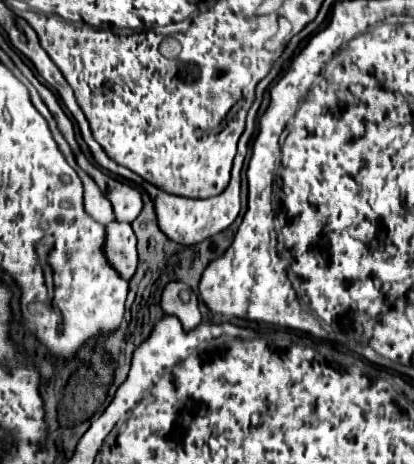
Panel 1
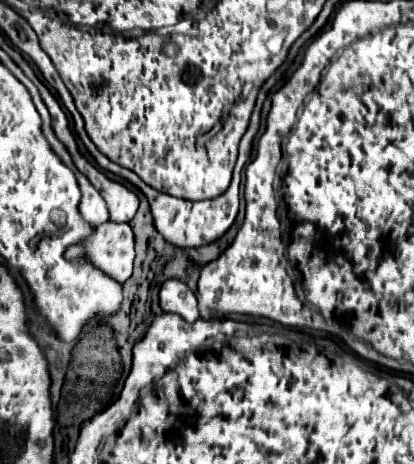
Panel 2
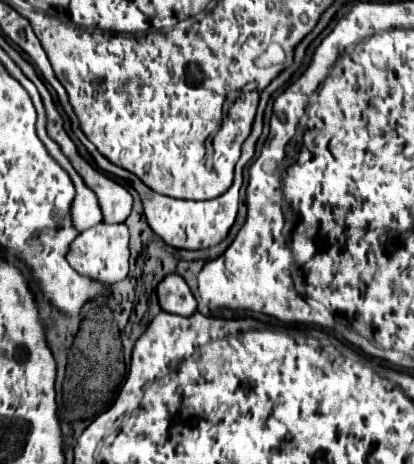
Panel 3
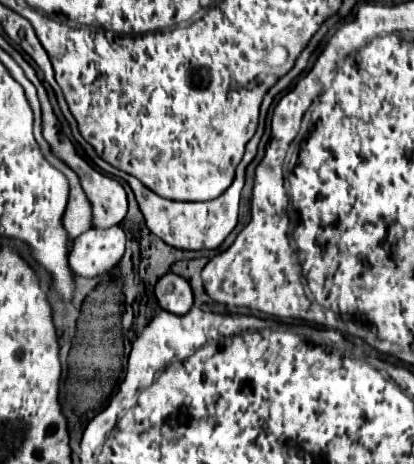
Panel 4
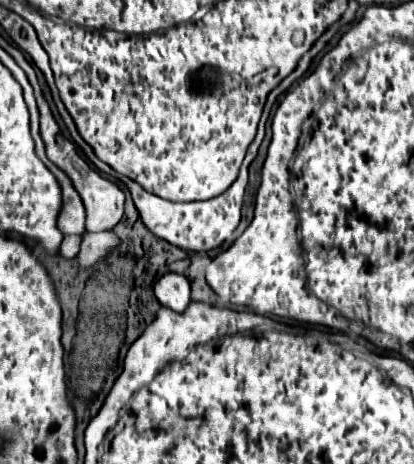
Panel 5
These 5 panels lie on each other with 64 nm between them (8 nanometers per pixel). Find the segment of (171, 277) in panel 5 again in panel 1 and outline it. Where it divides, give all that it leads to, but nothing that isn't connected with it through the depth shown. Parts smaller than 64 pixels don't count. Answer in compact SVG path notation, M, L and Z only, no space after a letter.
M168 282L162 292L160 306L166 314L178 316L186 330L196 328L202 320L198 310L198 298L192 292L192 288L184 282Z

